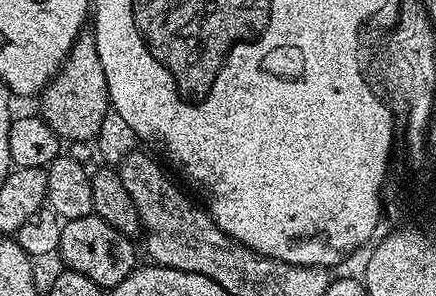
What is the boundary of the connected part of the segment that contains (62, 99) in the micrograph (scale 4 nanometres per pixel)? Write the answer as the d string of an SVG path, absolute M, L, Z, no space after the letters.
M93 32L79 33L69 57L62 62L58 76L40 94L42 120L56 131L56 135L66 143L69 141L90 141L97 138L104 115L111 112L108 83L104 79L104 67L100 67L100 55L96 51Z

